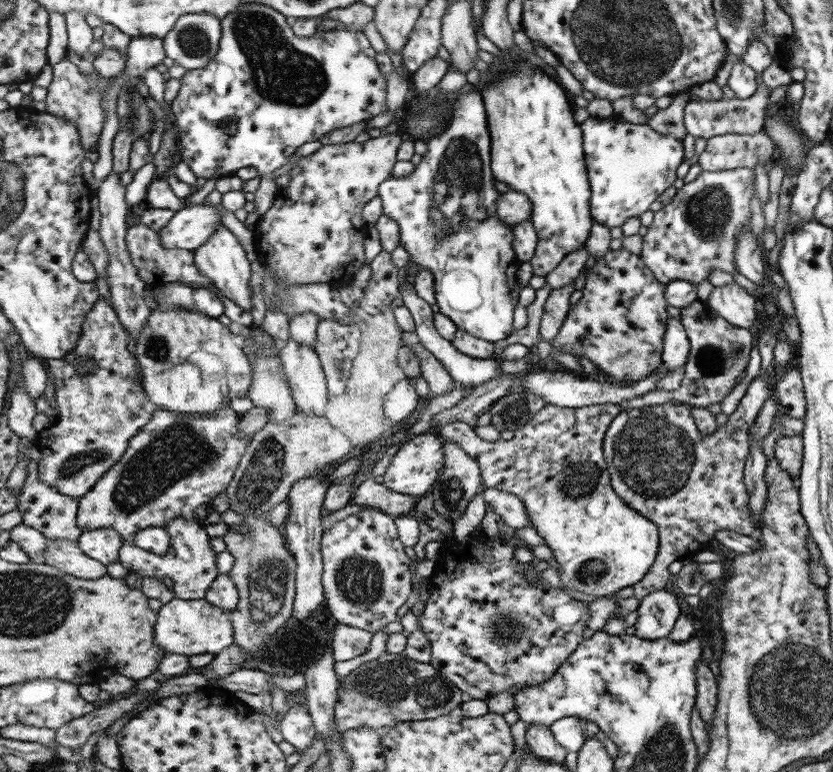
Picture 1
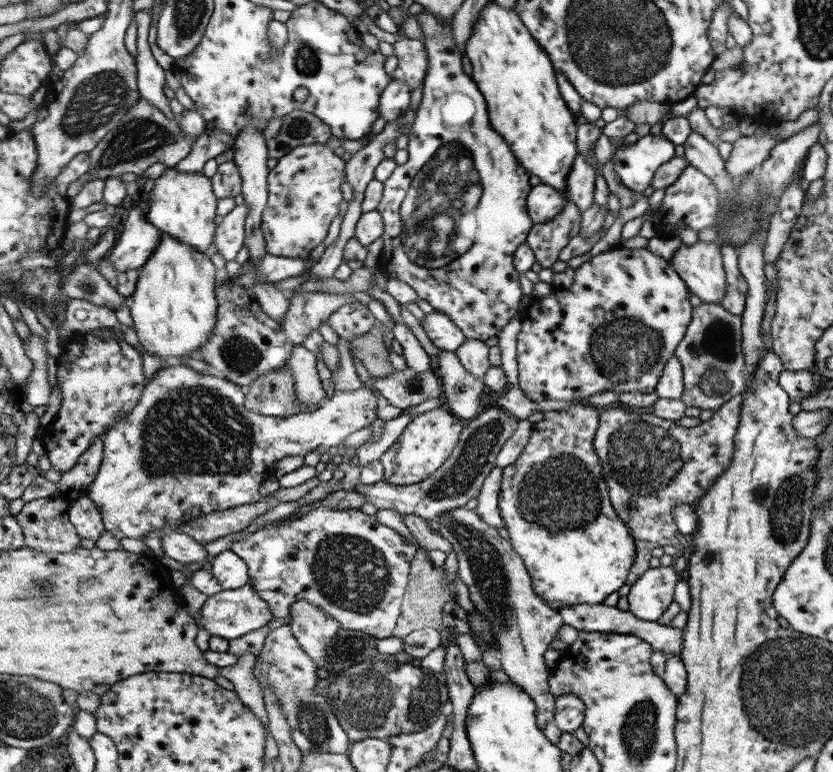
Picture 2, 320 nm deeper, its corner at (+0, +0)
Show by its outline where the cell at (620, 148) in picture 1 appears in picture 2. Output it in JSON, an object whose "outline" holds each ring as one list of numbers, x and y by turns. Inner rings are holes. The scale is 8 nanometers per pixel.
{"outline":[[663,135,643,136,633,145,621,142,613,158,616,160,616,171,623,184,641,192,651,183,651,176,664,162,673,158,673,143]]}

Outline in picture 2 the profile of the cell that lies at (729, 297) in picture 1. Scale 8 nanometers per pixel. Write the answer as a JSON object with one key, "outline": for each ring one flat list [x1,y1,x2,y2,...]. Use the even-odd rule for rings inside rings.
{"outline":[[699,240,691,245,683,243,670,260,673,270,701,302,720,304,725,290,720,244]]}

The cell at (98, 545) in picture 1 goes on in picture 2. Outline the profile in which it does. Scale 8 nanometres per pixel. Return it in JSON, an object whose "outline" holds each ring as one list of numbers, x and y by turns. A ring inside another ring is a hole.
{"outline":[[88,496,71,503,70,522,76,527,77,533,86,539,99,540,106,531,104,516,101,515,97,503]]}

